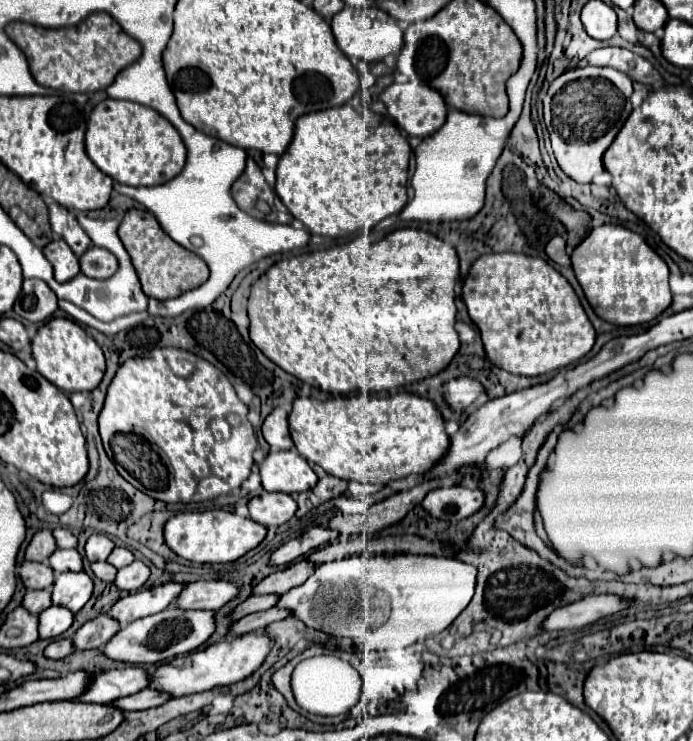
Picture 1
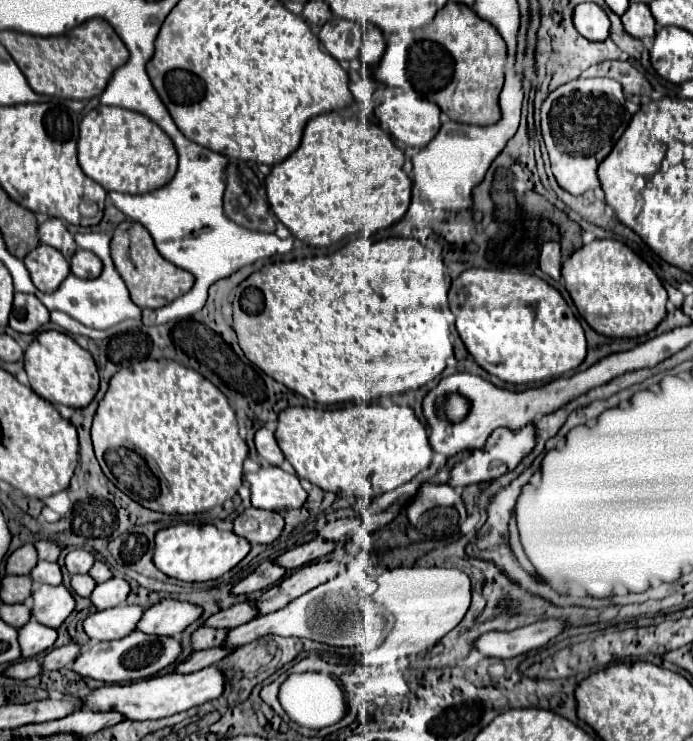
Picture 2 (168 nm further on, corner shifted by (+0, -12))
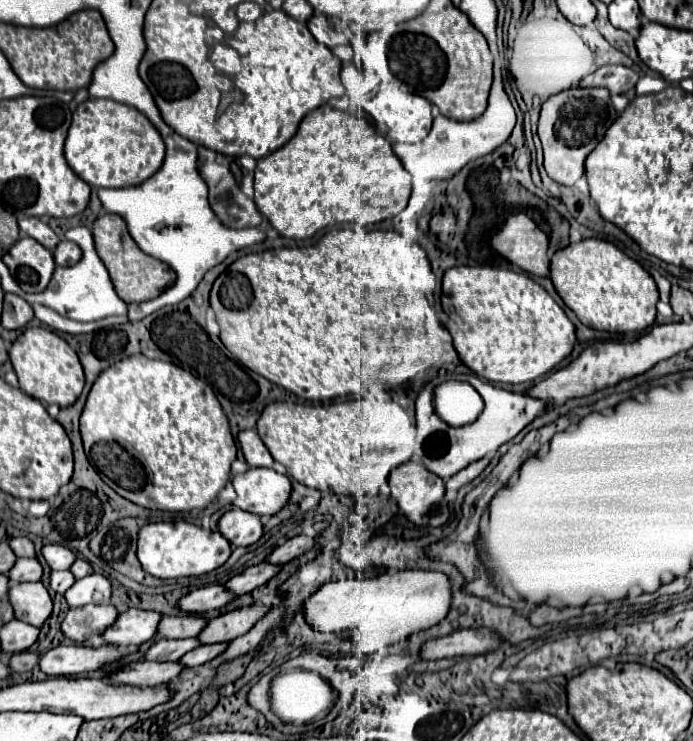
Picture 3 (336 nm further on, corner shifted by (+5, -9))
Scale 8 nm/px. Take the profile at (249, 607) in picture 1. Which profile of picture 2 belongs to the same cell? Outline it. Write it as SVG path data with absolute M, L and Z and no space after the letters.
M201 626L195 634L193 634L193 648L195 650L205 650L205 648L213 648L213 646L221 646L227 638L229 630L225 628L211 628L211 626Z

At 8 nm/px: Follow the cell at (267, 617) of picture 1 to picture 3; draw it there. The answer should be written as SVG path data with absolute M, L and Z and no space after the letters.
M130 661L124 663L124 669L108 677L114 685L130 687L158 687L166 685L180 675L184 667L180 663L154 663L154 661Z

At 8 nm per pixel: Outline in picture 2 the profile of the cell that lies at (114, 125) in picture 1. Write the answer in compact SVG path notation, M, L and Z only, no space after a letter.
M115 106L91 110L79 126L77 158L83 172L107 192L147 194L163 188L177 172L177 152L171 138L147 116Z

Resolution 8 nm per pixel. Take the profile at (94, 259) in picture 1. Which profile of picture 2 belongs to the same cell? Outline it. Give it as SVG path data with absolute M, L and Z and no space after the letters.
M77 250L75 256L71 258L71 272L77 278L83 280L93 280L103 272L103 262L99 256L95 256L93 252L87 250Z

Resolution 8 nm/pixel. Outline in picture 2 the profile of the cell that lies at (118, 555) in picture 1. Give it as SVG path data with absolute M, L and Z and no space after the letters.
M95 562L93 568L89 570L89 574L91 574L97 582L105 582L105 580L113 578L113 572L111 572L111 568L109 568L105 562Z

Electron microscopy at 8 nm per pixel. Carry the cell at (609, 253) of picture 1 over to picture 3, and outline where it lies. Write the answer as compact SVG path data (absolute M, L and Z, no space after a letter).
M584 239L556 251L550 259L550 279L566 307L592 329L628 333L648 329L656 321L658 289L654 279L604 239Z

